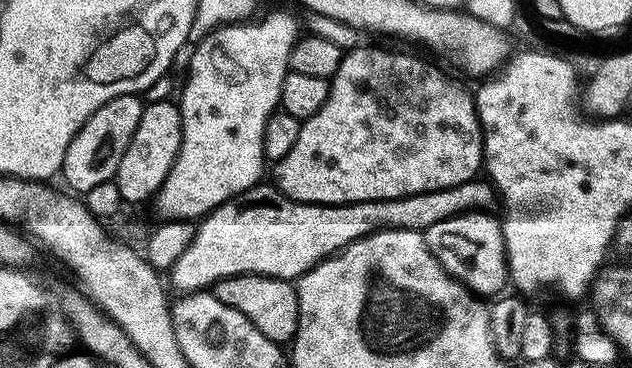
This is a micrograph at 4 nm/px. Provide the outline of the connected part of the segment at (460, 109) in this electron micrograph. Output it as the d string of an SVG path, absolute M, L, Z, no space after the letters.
M360 46L344 57L339 70L334 74L329 85L327 106L315 114L315 118L304 121L299 134L299 142L291 149L291 154L276 165L277 181L275 187L288 200L300 204L362 204L376 200L401 200L404 196L418 196L424 192L438 192L444 188L454 188L468 180L478 179L485 159L485 137L481 135L482 113L477 113L477 104L473 96L461 84L448 80L437 68L416 60L413 56L400 56L397 52L384 52L381 48Z

